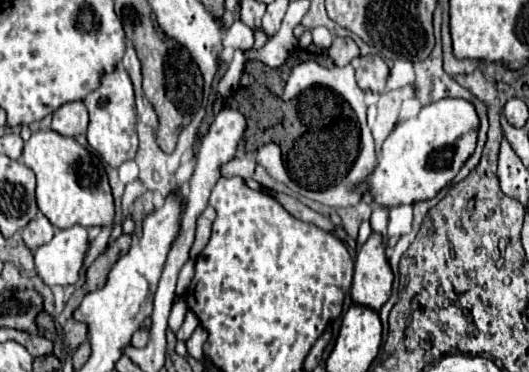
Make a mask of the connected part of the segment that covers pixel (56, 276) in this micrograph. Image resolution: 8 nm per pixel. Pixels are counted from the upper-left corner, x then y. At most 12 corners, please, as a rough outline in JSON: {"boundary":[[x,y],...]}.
{"boundary":[[73,225],[35,251],[45,285],[73,285],[89,251]]}

